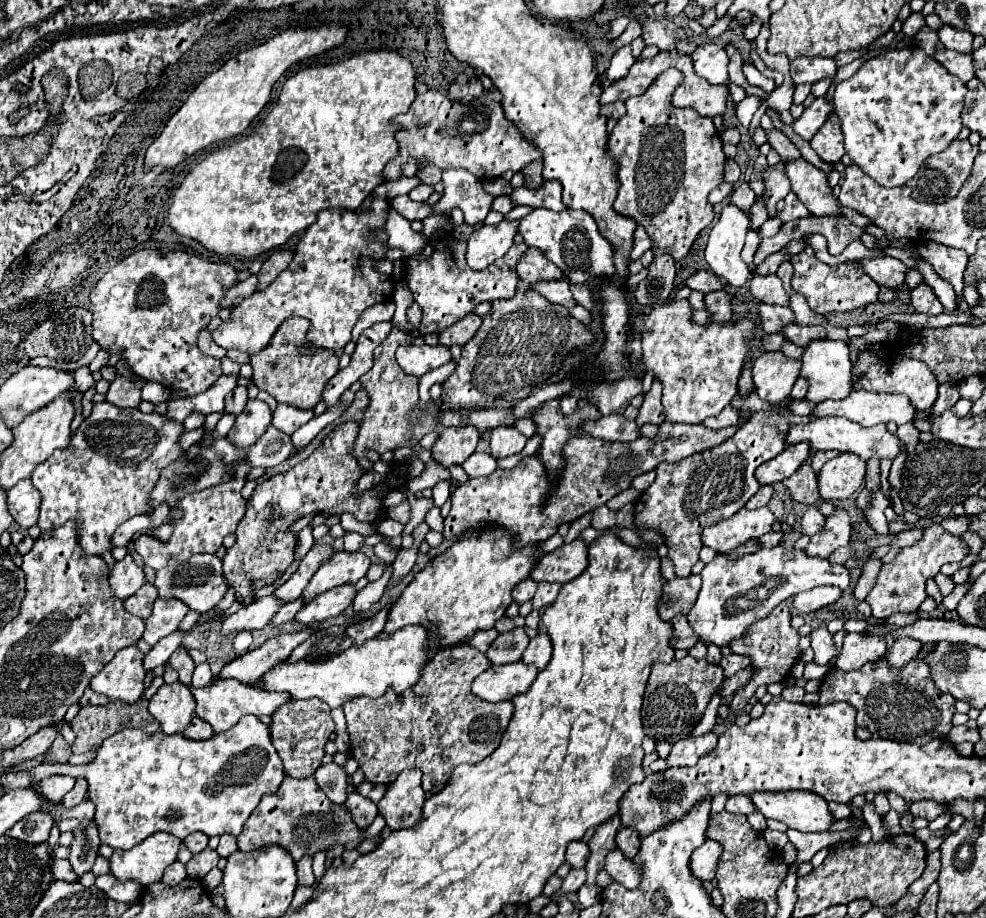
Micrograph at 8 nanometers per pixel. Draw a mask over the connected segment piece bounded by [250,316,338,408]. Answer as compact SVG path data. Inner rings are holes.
M290 316L278 326L276 334L264 350L250 354L250 364L254 368L252 380L256 382L256 386L268 392L276 402L290 404L296 408L314 408L322 398L324 386L338 372L338 356L332 350L316 352L310 356L298 356L298 348L300 344L304 344L308 328L308 320L300 316Z

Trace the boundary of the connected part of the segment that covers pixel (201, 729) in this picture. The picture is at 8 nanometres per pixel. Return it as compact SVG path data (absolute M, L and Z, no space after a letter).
M194 716L192 724L188 724L188 728L182 734L186 738L190 738L190 740L208 740L214 734L214 730L212 730L212 726L208 722L204 722L198 716Z

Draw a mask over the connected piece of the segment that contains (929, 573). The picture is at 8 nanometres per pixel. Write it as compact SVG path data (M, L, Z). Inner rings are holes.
M940 524L924 528L924 534L916 544L902 548L890 564L884 564L880 568L876 584L866 596L866 602L872 606L872 616L876 620L886 620L894 612L916 612L918 606L928 598L926 580L934 578L940 572L944 556L950 556L950 562L962 562L968 552L970 548L964 544L962 536L952 536Z

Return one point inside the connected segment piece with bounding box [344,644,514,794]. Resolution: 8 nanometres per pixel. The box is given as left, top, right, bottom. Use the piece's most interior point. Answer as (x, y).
(437, 724)

